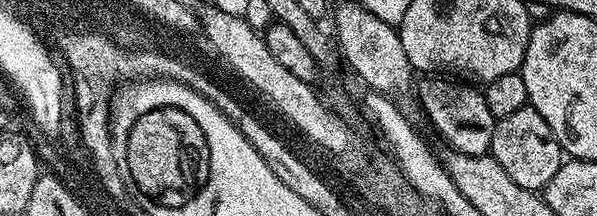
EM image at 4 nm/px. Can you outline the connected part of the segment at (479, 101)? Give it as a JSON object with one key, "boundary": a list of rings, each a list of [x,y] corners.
{"boundary":[[[424,75],[415,82],[414,93],[420,96],[420,105],[429,123],[447,148],[471,157],[485,156],[491,150],[492,133],[498,119],[490,115],[490,107],[486,107],[486,99],[479,88],[444,75]]]}

